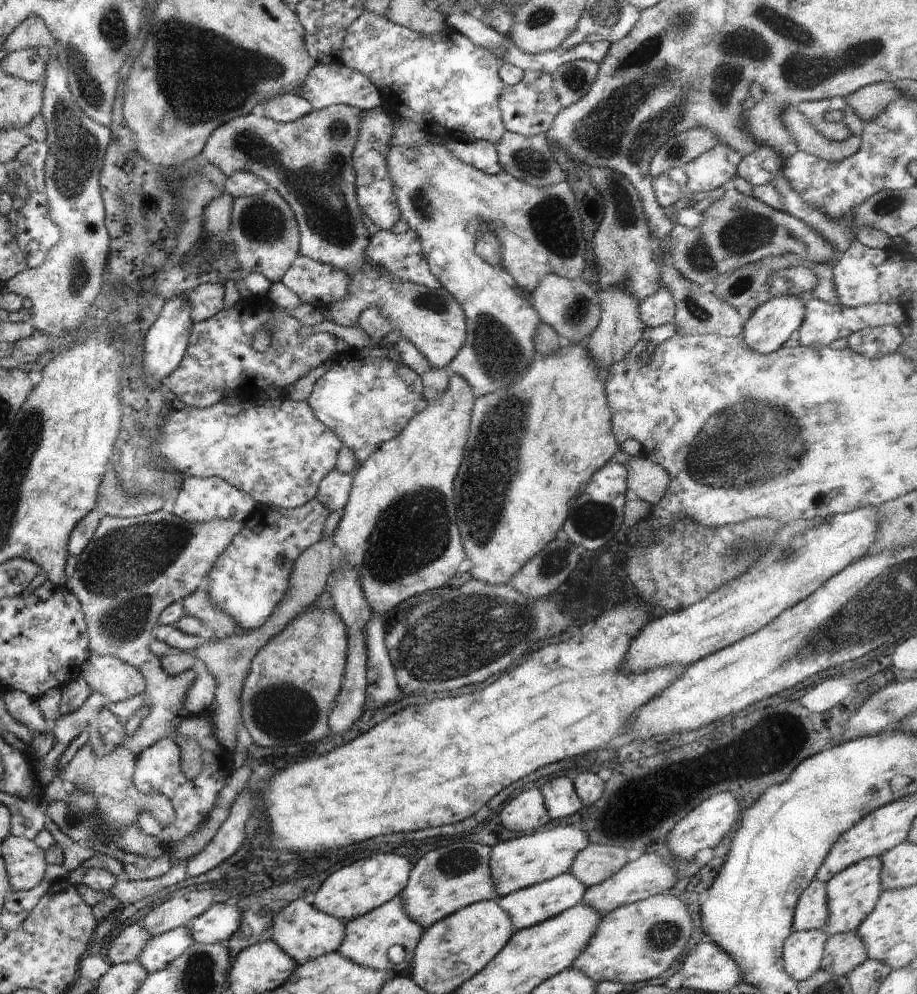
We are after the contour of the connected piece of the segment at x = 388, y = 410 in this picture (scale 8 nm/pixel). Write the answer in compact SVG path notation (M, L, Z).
M368 308L358 320L358 326L370 337L370 344L351 362L337 361L322 373L314 383L312 394L307 398L314 416L329 429L334 428L340 442L354 452L355 467L341 473L332 469L319 482L315 496L331 513L346 506L353 478L368 457L383 443L391 441L406 427L413 416L427 407L423 395L421 375L408 368L395 349L395 345L382 344L386 334L394 330L378 308Z

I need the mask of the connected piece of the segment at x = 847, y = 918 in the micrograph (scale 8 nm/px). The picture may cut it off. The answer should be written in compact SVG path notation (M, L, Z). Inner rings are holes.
M870 857L850 865L826 883L828 917L820 930L827 938L843 933L855 933L865 918L872 913L882 892L881 868L881 860L878 857Z

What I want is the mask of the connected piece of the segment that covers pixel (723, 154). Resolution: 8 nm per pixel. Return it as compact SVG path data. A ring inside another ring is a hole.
M719 143L711 150L700 154L688 164L682 166L686 174L688 192L706 192L719 187L727 187L737 174L738 164L745 156L730 146Z

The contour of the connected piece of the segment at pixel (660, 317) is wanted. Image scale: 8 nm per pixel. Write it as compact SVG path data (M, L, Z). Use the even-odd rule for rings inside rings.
M665 285L639 304L640 320L646 327L659 327L674 322L675 303Z

